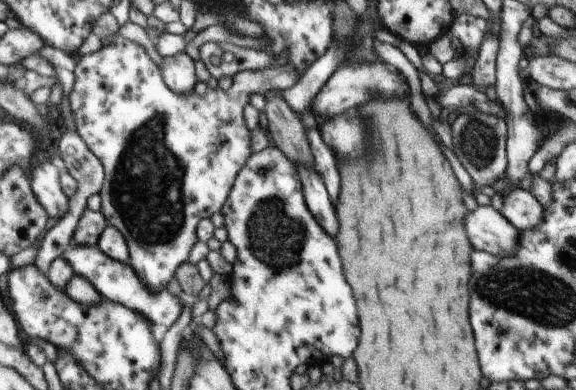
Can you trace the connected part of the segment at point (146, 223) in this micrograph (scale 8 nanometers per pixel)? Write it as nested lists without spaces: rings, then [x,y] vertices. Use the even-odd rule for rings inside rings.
[[[116,34],[113,43],[109,46],[102,47],[98,52],[82,56],[80,62],[76,64],[74,74],[75,82],[69,96],[69,102],[76,130],[88,143],[88,146],[98,155],[106,173],[105,185],[100,194],[103,200],[101,211],[106,215],[109,224],[119,228],[119,231],[126,237],[129,247],[129,265],[134,269],[143,285],[146,285],[147,289],[152,292],[164,289],[166,284],[170,282],[170,278],[175,275],[177,268],[186,262],[190,248],[198,241],[197,228],[201,220],[206,220],[214,212],[221,210],[226,200],[228,200],[229,192],[238,172],[245,166],[249,156],[252,154],[250,151],[249,130],[245,127],[245,122],[243,121],[243,108],[249,102],[250,94],[270,93],[275,90],[292,88],[297,81],[298,72],[288,64],[281,67],[255,69],[254,71],[250,69],[237,70],[231,78],[231,87],[227,91],[222,91],[219,88],[211,90],[208,87],[203,96],[197,96],[194,92],[189,95],[174,94],[164,84],[160,69],[150,60],[144,49],[137,43],[131,42],[128,39],[122,39]]]

